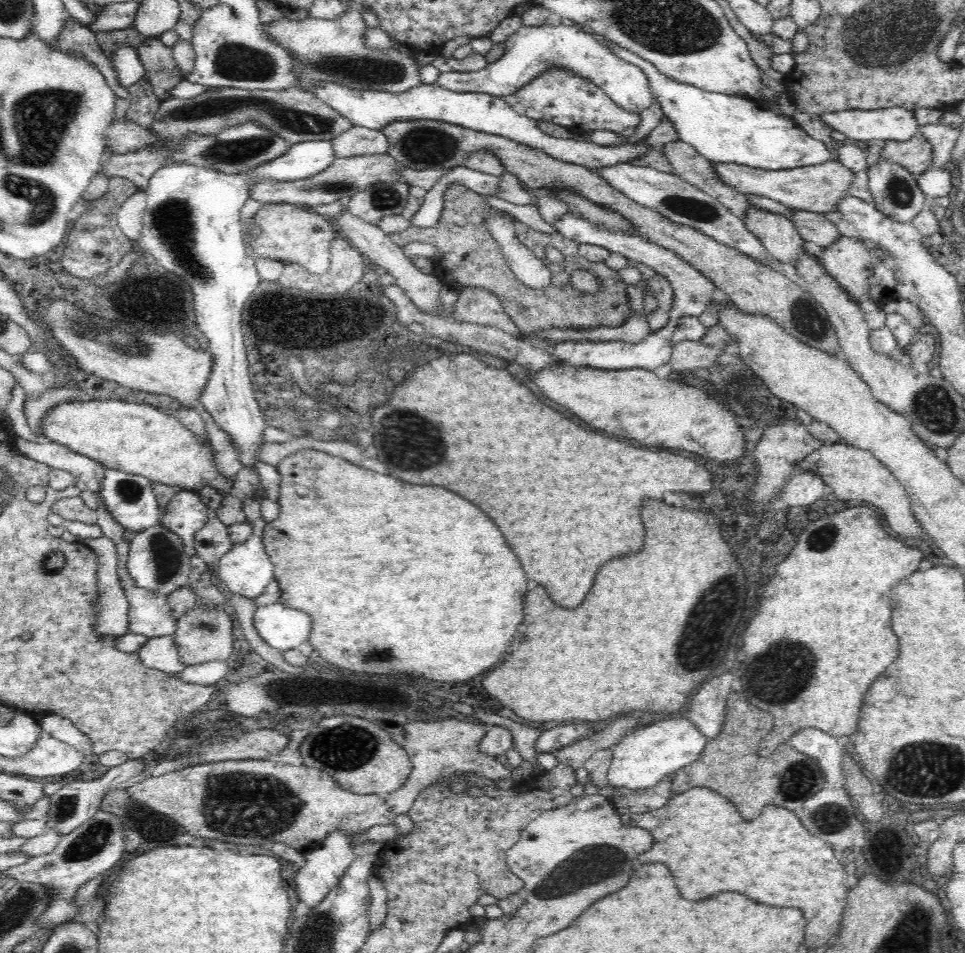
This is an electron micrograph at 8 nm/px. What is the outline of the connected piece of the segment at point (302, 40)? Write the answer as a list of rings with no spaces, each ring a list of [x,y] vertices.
[[[355,5],[336,20],[310,16],[304,20],[282,18],[272,24],[264,24],[264,29],[278,45],[288,48],[292,53],[298,86],[304,90],[313,89],[316,83],[338,83],[360,91],[380,90],[398,94],[420,85],[419,68],[430,64],[437,56],[421,51],[414,55],[393,48],[368,48],[363,36],[369,28]]]

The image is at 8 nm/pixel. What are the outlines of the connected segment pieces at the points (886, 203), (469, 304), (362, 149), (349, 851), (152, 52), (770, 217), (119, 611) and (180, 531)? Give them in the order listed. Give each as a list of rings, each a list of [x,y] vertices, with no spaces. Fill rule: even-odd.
[[[879,160],[868,169],[869,191],[868,197],[880,212],[893,218],[900,224],[910,223],[912,218],[918,216],[926,208],[925,197],[918,184],[918,176],[912,174],[907,168],[891,160]]]
[[[486,289],[482,290],[482,302],[477,297],[470,300],[459,294],[453,305],[453,317],[456,322],[495,327],[516,338],[520,337],[519,329],[512,317],[506,314],[498,297]]]
[[[354,126],[331,140],[335,158],[384,154],[388,150],[387,136],[380,129]]]
[[[334,830],[334,832],[328,834],[328,838],[324,840],[318,849],[312,849],[305,855],[305,865],[299,868],[299,872],[296,874],[294,881],[296,883],[297,898],[304,902],[309,909],[319,905],[327,897],[328,892],[332,888],[336,888],[340,883],[341,877],[348,870],[348,866],[356,858],[362,854],[377,855],[383,850],[384,844],[380,842],[364,842],[364,844],[357,846],[356,849],[352,848],[352,842],[354,842],[356,836],[357,834],[349,836],[345,830]]]
[[[156,36],[149,37],[135,49],[140,55],[146,77],[151,82],[153,91],[162,100],[172,98],[173,96],[169,95],[169,90],[184,80],[184,75],[180,73],[171,47],[166,46]]]
[[[751,205],[748,206],[748,214],[743,221],[746,228],[761,240],[770,256],[782,264],[796,267],[800,256],[805,252],[805,240],[796,230],[792,219]]]
[[[110,537],[84,539],[98,556],[98,609],[96,631],[121,637],[128,631],[130,604],[118,576],[118,551]]]
[[[179,490],[174,494],[168,508],[160,514],[158,522],[184,541],[186,552],[194,556],[195,534],[208,520],[208,507],[199,493]]]

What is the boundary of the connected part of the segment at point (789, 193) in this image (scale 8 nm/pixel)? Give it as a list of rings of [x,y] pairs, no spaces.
[[[835,159],[810,167],[782,171],[766,171],[736,163],[715,163],[715,171],[720,180],[726,182],[741,195],[765,196],[793,210],[806,210],[822,214],[836,211],[837,202],[844,195],[850,194],[848,188],[850,188],[853,179],[853,172]]]

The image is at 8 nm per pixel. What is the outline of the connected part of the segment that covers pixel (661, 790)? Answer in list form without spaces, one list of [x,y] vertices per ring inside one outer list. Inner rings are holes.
[[[668,774],[652,788],[630,790],[624,787],[614,787],[611,795],[616,813],[620,816],[628,814],[645,814],[664,807],[674,795],[671,791],[673,775]]]

